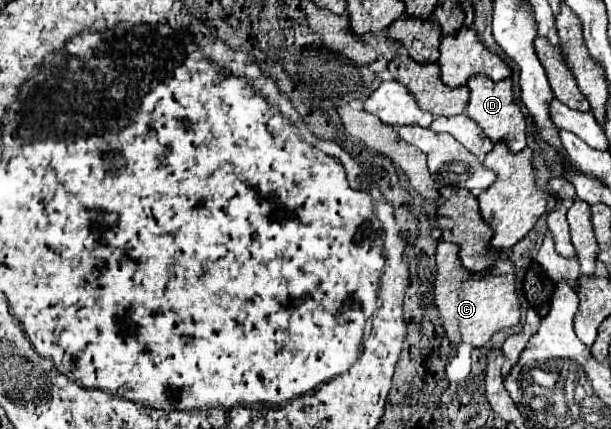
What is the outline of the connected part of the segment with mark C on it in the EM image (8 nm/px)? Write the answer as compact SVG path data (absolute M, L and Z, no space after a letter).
M449 242L437 244L435 250L435 284L433 304L439 312L441 326L451 344L471 344L481 348L489 342L493 332L515 326L521 316L521 304L515 294L515 272L511 262L497 262L483 272L467 272L457 258L457 246Z

